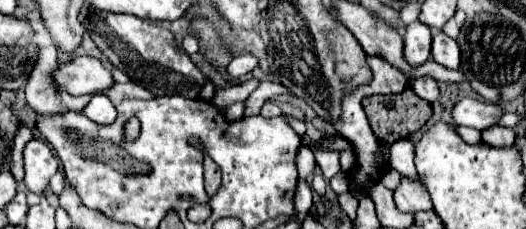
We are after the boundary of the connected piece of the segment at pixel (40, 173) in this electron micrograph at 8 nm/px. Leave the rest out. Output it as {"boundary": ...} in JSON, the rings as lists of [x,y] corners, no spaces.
{"boundary":[[[32,139],[24,147],[24,183],[34,195],[42,195],[50,183],[50,177],[58,171],[58,159],[50,147],[38,139]]]}

